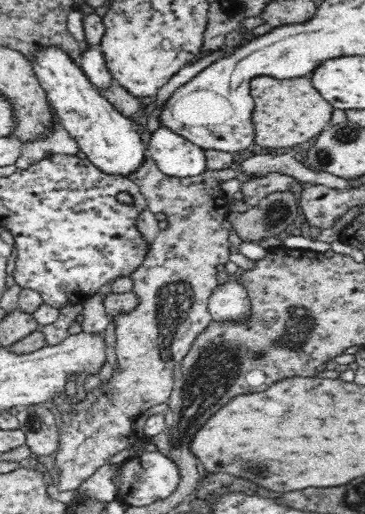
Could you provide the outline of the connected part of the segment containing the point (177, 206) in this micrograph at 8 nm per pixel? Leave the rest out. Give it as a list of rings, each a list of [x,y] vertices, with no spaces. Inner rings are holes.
[[[147,154],[143,157],[142,163],[139,163],[138,169],[136,171],[131,171],[126,176],[133,181],[141,191],[141,194],[146,197],[146,203],[148,209],[157,214],[157,212],[163,212],[166,215],[168,222],[168,227],[162,230],[153,242],[148,246],[148,251],[144,256],[143,262],[134,270],[133,274],[129,274],[128,278],[133,282],[133,295],[137,297],[137,307],[134,310],[131,310],[129,313],[119,314],[117,316],[110,316],[109,322],[115,326],[115,364],[116,366],[112,367],[112,373],[109,377],[109,380],[102,382],[99,386],[96,386],[87,391],[87,395],[83,400],[77,399],[75,396],[67,394],[66,391],[59,391],[56,395],[53,395],[50,398],[51,404],[57,409],[57,412],[61,415],[61,427],[58,428],[59,440],[58,447],[55,454],[55,459],[53,460],[53,470],[59,478],[59,483],[56,485],[58,490],[75,490],[78,486],[87,478],[90,474],[95,472],[96,468],[106,464],[106,459],[111,455],[115,454],[118,451],[124,450],[126,447],[129,447],[135,440],[135,435],[130,429],[131,424],[137,418],[138,414],[145,414],[146,410],[153,408],[158,404],[163,404],[163,402],[168,402],[169,397],[171,396],[171,391],[174,385],[174,376],[173,369],[174,366],[189,353],[191,344],[199,337],[200,332],[209,324],[213,318],[209,313],[208,302],[211,292],[217,288],[217,278],[216,275],[218,271],[215,269],[217,264],[225,264],[229,260],[229,256],[232,255],[234,249],[231,247],[231,244],[227,241],[227,231],[222,229],[221,222],[223,219],[228,218],[233,211],[230,208],[230,201],[226,199],[222,190],[221,184],[227,182],[227,180],[233,180],[237,178],[237,166],[233,168],[227,168],[220,171],[212,171],[205,169],[201,174],[195,177],[170,177],[169,175],[163,174],[158,166],[155,164],[155,161]]]

